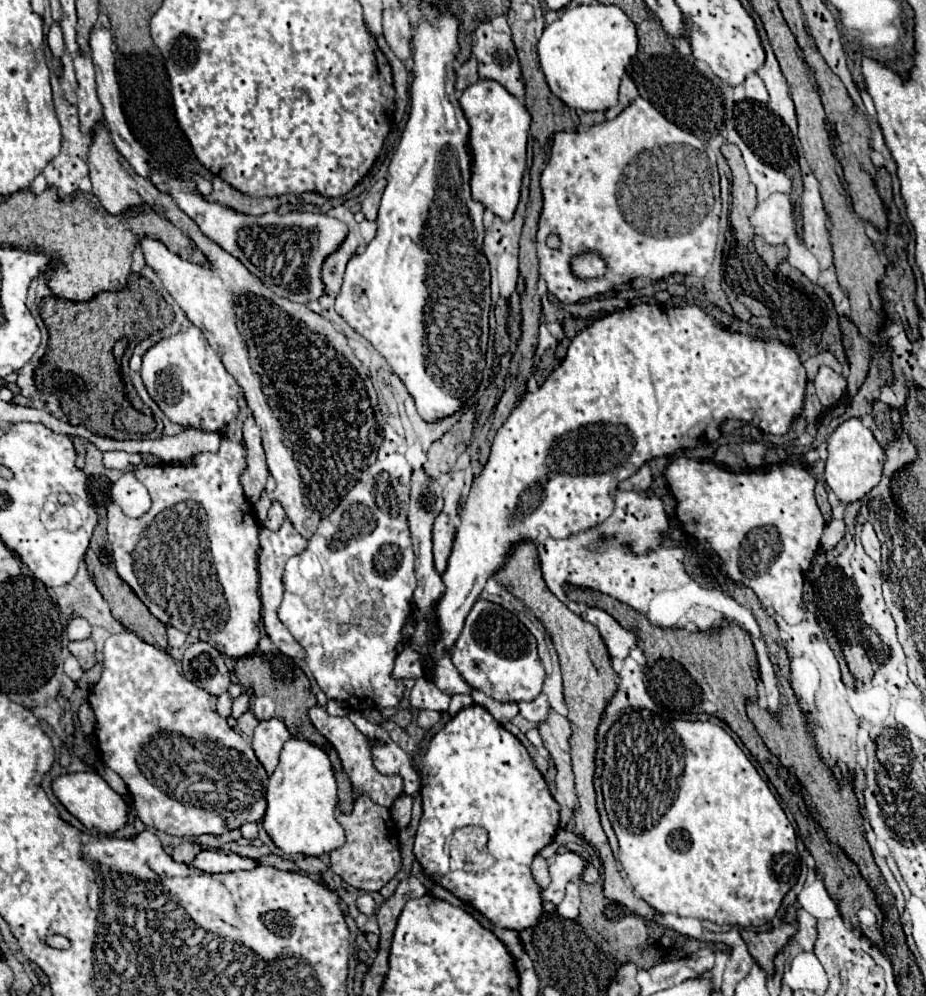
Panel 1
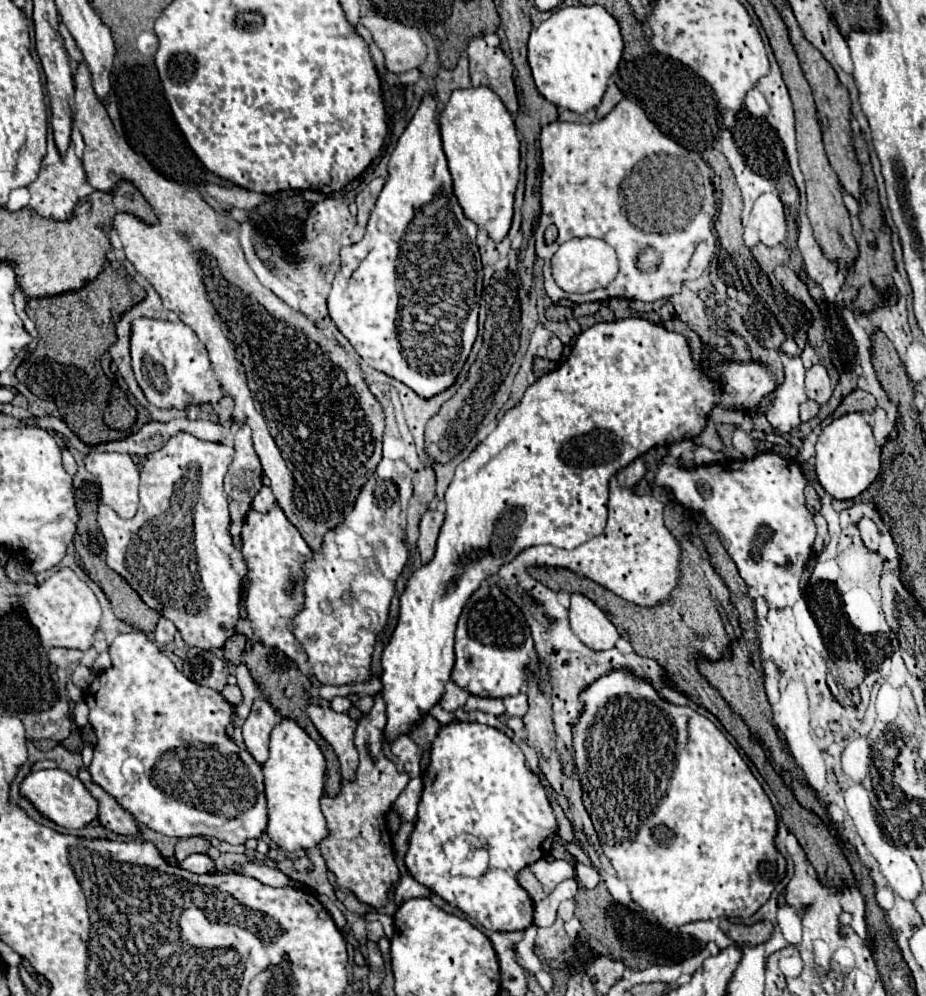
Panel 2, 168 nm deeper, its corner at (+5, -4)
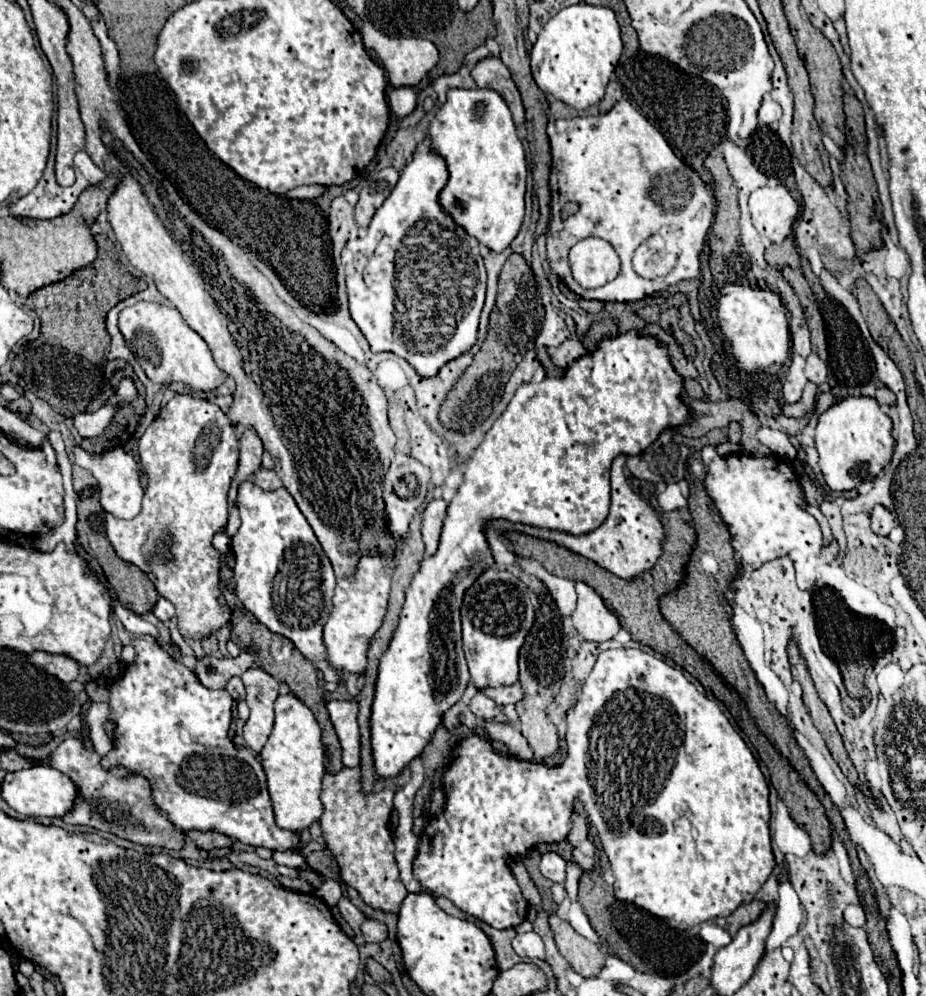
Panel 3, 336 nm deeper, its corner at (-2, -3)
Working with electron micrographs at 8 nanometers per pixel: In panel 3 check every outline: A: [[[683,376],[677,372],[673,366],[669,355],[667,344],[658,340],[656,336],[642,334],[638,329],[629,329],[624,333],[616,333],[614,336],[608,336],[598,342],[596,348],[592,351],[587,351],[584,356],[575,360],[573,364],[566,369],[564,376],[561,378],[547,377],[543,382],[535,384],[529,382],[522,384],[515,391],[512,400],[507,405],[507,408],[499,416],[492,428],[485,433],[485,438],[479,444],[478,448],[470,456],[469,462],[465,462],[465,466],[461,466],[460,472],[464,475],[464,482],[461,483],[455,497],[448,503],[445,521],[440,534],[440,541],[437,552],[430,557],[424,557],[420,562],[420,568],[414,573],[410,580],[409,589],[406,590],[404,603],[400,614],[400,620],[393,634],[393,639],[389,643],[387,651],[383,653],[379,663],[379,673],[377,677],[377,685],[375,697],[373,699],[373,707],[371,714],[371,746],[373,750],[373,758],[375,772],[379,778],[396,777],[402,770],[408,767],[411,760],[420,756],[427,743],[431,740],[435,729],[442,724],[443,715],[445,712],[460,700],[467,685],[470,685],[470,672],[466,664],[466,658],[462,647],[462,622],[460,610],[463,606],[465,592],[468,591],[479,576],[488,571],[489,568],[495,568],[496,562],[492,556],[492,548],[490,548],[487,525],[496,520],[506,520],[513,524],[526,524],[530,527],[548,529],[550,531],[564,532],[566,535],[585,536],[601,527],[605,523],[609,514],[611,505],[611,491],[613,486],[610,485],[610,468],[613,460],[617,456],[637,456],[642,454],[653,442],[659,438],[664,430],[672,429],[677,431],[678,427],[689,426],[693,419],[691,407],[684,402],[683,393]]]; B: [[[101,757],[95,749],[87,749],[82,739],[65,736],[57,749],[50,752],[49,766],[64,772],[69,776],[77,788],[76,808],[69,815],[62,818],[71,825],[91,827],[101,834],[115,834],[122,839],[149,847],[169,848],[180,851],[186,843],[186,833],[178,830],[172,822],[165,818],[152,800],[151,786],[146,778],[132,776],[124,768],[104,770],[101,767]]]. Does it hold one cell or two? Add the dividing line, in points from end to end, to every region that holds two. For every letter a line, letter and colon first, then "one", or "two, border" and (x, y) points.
A: one
B: one

